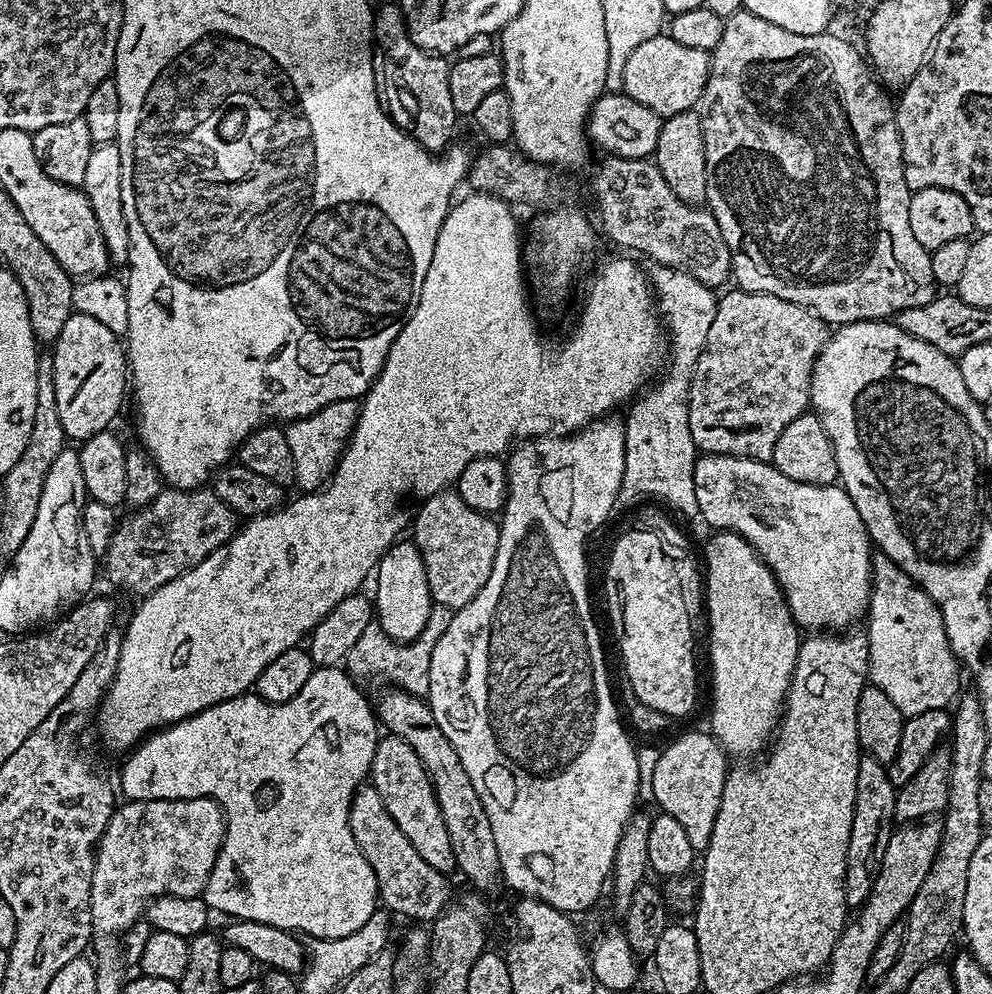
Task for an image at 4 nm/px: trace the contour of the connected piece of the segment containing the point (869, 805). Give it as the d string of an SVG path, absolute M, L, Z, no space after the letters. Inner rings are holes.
M872 754L861 755L858 766L854 822L848 847L848 869L844 875L844 899L852 910L859 909L867 901L869 893L876 885L882 858L886 854L886 846L892 837L896 820L897 785L890 782L887 767L868 755Z

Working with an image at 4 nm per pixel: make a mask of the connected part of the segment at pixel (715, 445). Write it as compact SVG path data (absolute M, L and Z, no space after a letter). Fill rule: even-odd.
M735 291L719 297L714 322L710 322L710 334L706 334L706 346L702 346L702 354L696 363L690 393L690 428L701 453L745 456L748 460L768 462L774 454L774 442L778 442L782 430L786 430L794 418L805 415L809 407L812 367L816 365L816 357L830 335L830 328L815 312L789 300L768 292ZM787 356L792 356L792 368L788 364L780 364L780 360Z

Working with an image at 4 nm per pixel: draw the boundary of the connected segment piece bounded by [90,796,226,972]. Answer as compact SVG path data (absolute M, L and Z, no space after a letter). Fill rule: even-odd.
M207 796L189 798L188 800L141 800L139 802L128 802L123 806L125 807L124 812L128 816L113 814L108 823L108 829L100 836L100 843L95 851L96 865L92 875L92 942L90 948L91 951L96 951L94 963L104 964L104 968L108 968L108 972L112 972L112 956L122 954L122 946L116 941L116 935L119 932L126 931L139 916L141 919L142 909L145 907L146 902L165 894L185 898L199 897L203 893L204 887L208 884L208 879L216 866L217 860L221 859L222 849L226 844L226 817L224 809L215 800L209 800Z

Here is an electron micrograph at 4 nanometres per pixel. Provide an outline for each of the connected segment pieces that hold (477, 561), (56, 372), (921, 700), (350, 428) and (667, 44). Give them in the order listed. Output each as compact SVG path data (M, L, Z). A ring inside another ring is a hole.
M456 490L435 492L423 501L419 508L420 513L417 516L415 513L414 516L414 528L416 524L414 543L424 563L431 591L438 588L438 582L442 580L446 582L450 578L456 578L458 582L462 582L468 570L470 574L474 574L472 576L474 586L470 588L476 588L482 580L490 578L490 570L494 566L500 537L500 525L495 519L492 521L488 517L491 515L467 504Z
M73 311L51 352L55 419L63 426L65 437L73 436L77 442L83 442L94 434L109 431L108 423L124 404L124 387L127 389L130 384L128 358L121 337L110 326L98 322L98 318Z
M883 554L877 555L874 560L872 598L866 613L867 620L868 671L872 674L884 672L885 682L883 681L883 683L885 685L908 684L908 689L904 692L905 698L908 699L908 708L906 704L908 716L926 714L930 710L938 710L939 708L947 709L957 699L958 693L961 691L961 665L958 663L957 653L952 651L952 646L948 643L948 634L944 618L940 613L940 607L921 590L916 581L909 578L889 556ZM912 672L932 673L929 676L915 676Z
M339 400L333 404L327 404L314 414L305 416L303 420L287 425L286 431L296 467L297 485L320 486L331 477L341 453L352 438L352 432L356 429L356 420L359 417L360 404L356 400Z
M661 34L642 42L630 58L626 58L623 91L642 107L652 108L660 117L667 118L695 109L708 81L710 56L707 51L684 46L670 34Z

